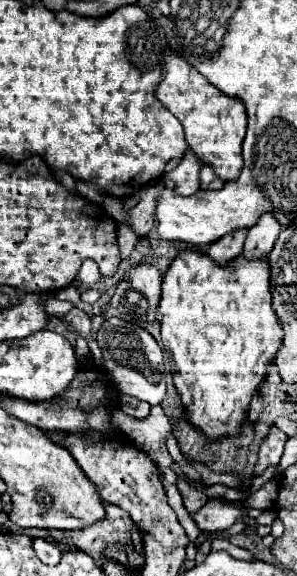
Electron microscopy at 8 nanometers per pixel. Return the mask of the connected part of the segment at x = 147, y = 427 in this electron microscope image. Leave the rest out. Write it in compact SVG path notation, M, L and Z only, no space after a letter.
M160 405L152 407L146 419L128 417L122 409L116 409L112 411L112 425L120 429L130 443L140 445L160 469L172 469L174 461L164 445L164 439L172 431L172 425Z

